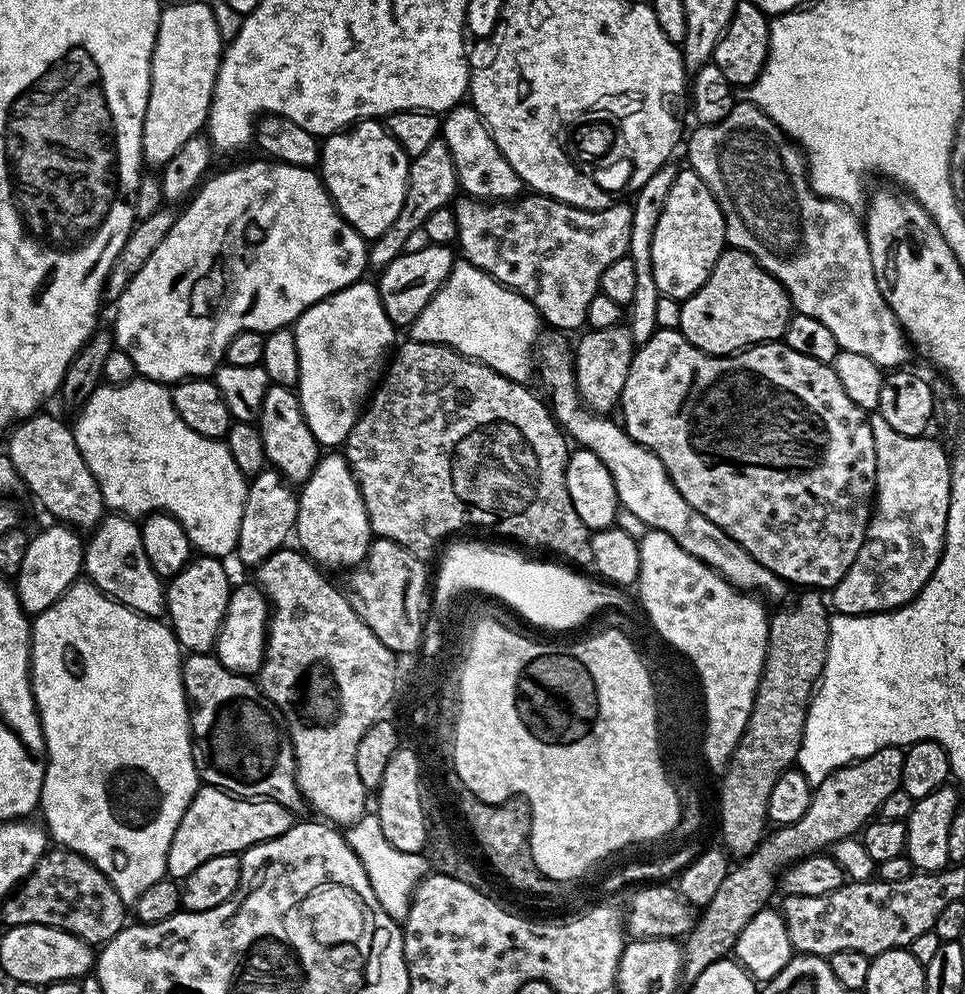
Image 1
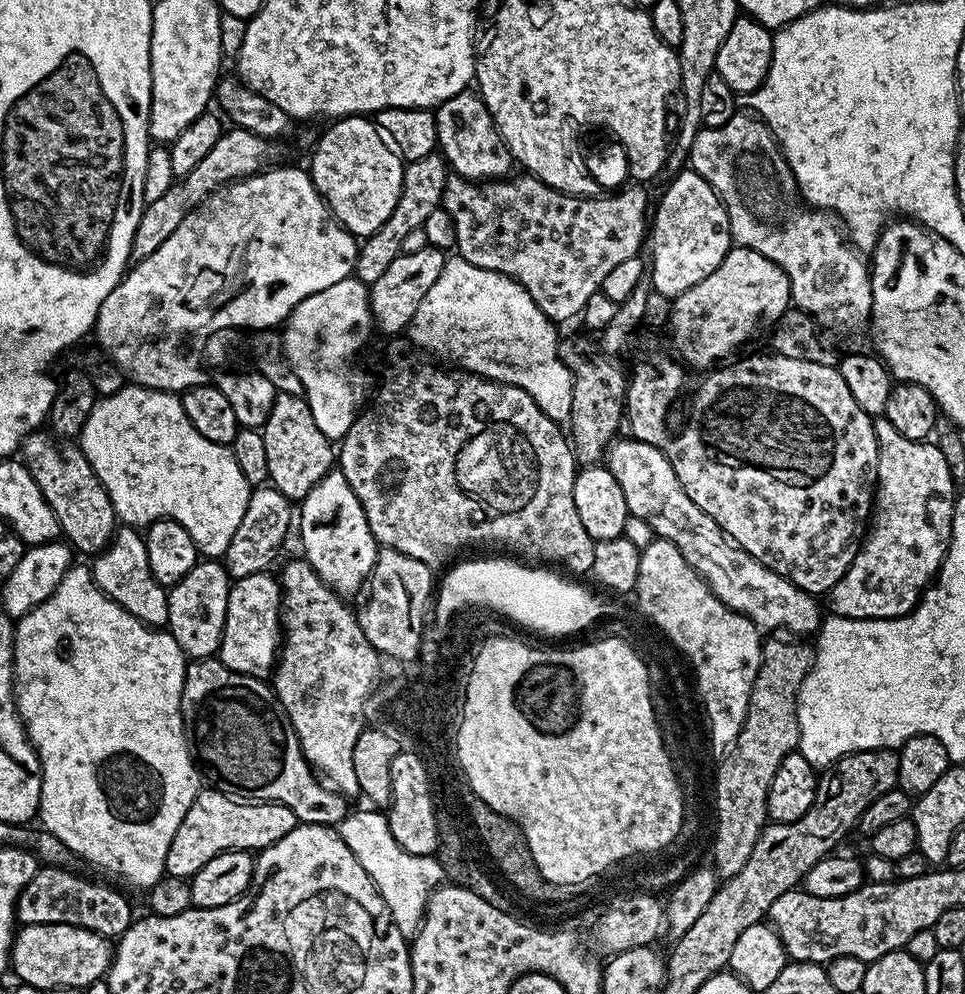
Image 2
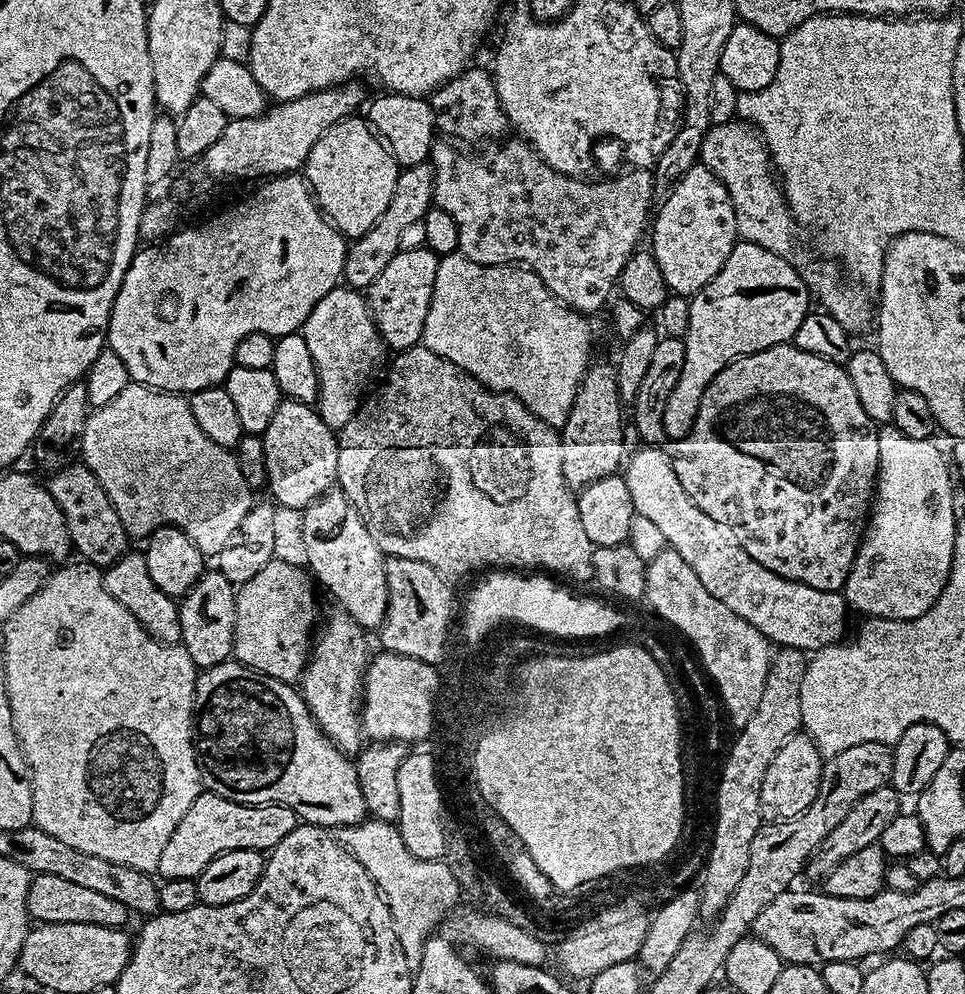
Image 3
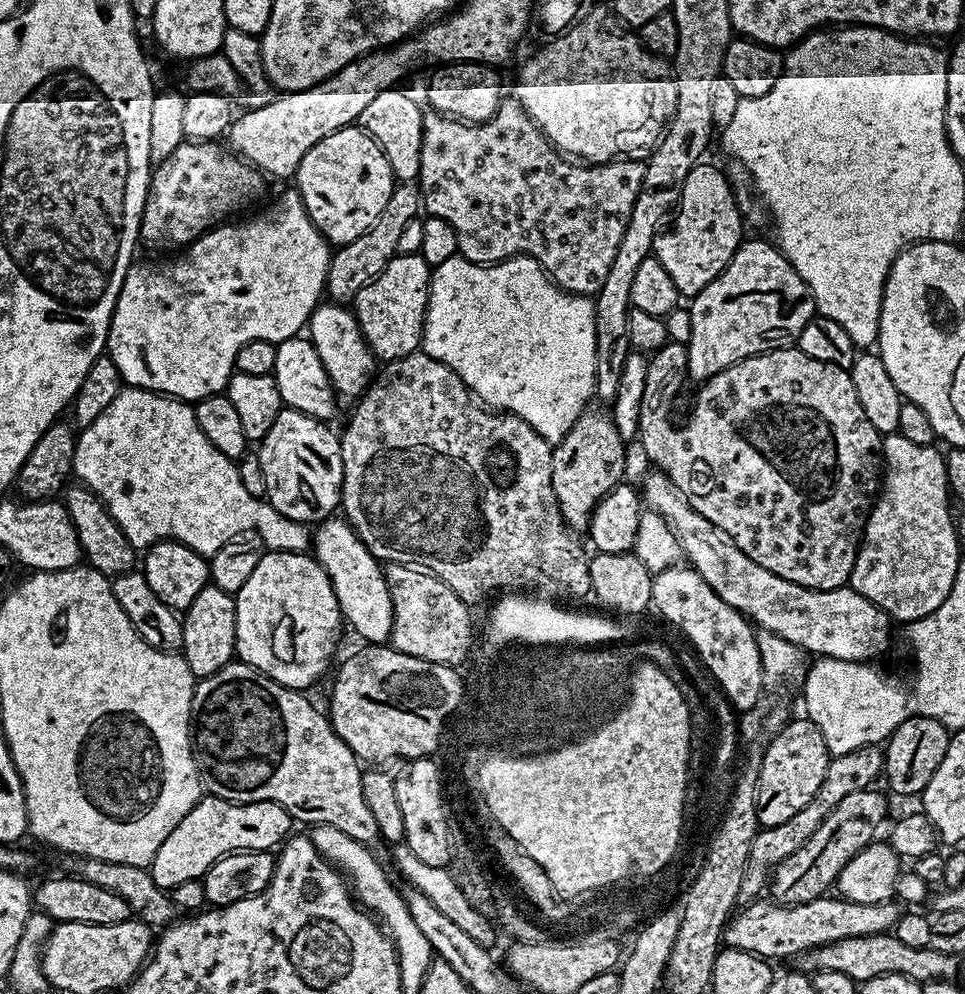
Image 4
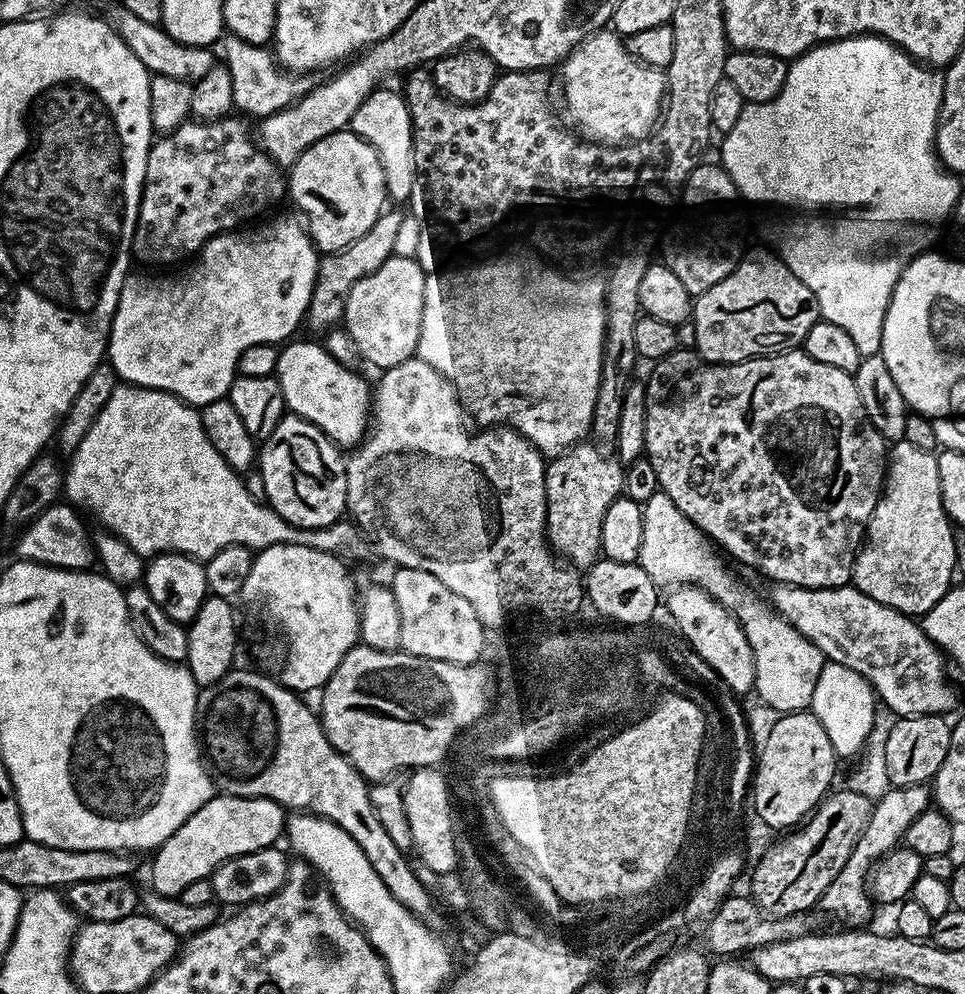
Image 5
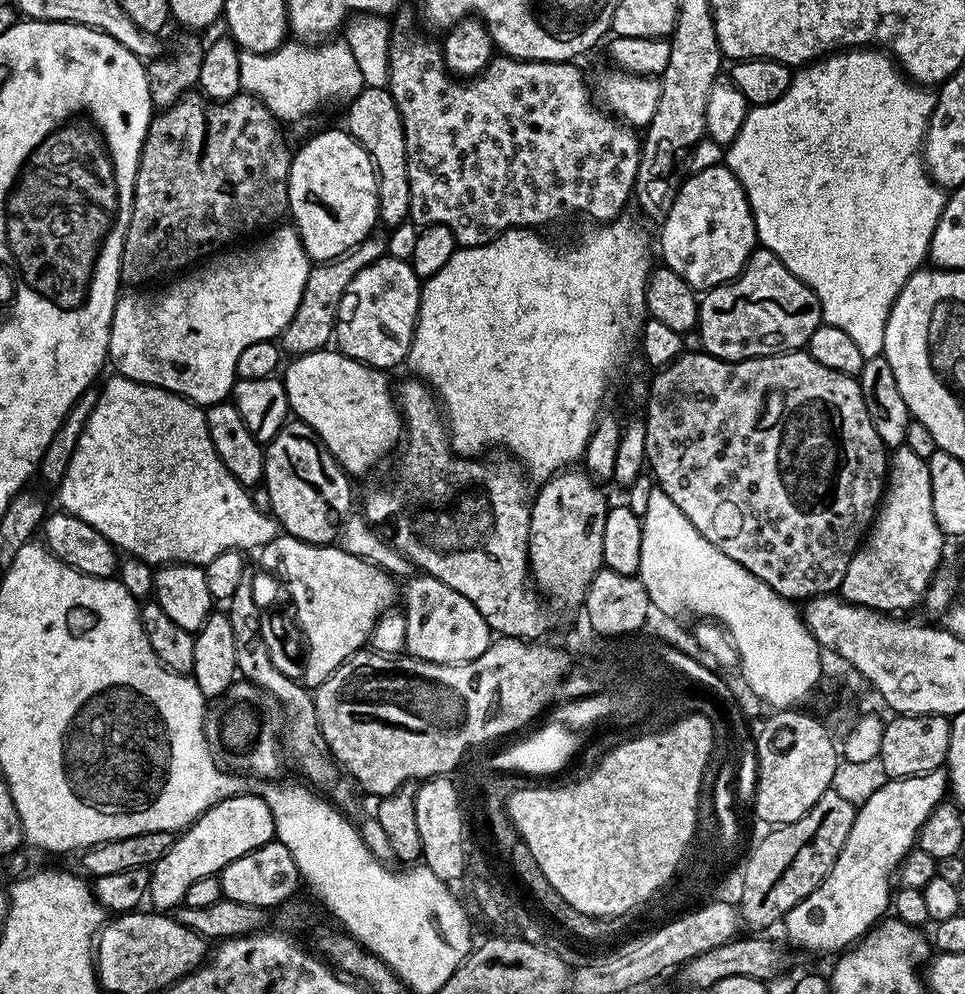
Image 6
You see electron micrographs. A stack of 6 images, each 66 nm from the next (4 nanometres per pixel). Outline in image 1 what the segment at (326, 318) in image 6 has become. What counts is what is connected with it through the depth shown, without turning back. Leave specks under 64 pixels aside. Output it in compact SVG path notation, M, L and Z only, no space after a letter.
M437 138L422 150L422 154L411 157L408 165L408 189L406 198L402 202L402 210L398 210L398 218L394 218L394 226L386 230L376 240L368 244L368 268L383 270L403 254L406 241L414 230L423 228L426 218L434 214L434 210L449 207L457 195L456 171L454 170L454 158L450 158L450 146L442 138Z

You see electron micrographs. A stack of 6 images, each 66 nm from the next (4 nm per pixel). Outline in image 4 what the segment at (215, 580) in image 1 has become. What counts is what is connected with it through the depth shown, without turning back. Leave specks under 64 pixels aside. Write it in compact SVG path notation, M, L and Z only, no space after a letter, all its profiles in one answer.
M209 582L198 593L198 598L182 613L184 633L182 655L190 666L193 677L203 678L233 663L236 656L236 597L226 590L218 590Z

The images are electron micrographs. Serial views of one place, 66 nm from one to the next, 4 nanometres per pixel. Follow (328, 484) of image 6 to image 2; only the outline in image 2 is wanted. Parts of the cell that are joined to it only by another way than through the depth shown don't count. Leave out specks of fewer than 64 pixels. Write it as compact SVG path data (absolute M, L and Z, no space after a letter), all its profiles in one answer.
M280 392L277 395L274 406L270 410L270 418L263 426L262 433L266 444L266 461L269 467L268 479L271 487L276 488L284 495L284 499L289 502L302 502L306 498L306 494L310 494L310 490L314 490L314 486L318 486L318 482L326 475L327 472L333 471L334 468L334 444L333 441L326 438L326 434L322 434L322 430L318 430L318 426L314 426L314 418L310 414L310 406L307 399L303 395L295 396L289 392Z

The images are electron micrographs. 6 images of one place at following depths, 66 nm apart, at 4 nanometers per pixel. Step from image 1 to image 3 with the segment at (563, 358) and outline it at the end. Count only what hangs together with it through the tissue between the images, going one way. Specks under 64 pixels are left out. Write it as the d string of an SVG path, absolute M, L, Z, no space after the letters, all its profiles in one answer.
M644 446L640 452L627 457L622 475L630 490L635 515L650 518L650 522L654 522L654 526L662 530L665 545L671 551L677 552L686 562L686 566L690 566L690 570L698 574L698 582L702 582L702 586L706 586L706 590L710 590L710 594L714 594L714 598L718 598L722 606L730 606L734 614L750 622L750 626L759 630L773 645L798 648L812 654L828 644L843 641L844 631L848 628L848 613L850 613L850 607L843 595L840 592L814 590L814 586L787 580L766 570L762 562L754 562L754 558L750 558L750 554L742 550L742 546L737 544L732 532L726 526L714 522L710 514L694 506L686 490L682 490L682 482L678 482L678 474L674 470L669 453L665 449L663 452L662 449L663 447L660 446Z

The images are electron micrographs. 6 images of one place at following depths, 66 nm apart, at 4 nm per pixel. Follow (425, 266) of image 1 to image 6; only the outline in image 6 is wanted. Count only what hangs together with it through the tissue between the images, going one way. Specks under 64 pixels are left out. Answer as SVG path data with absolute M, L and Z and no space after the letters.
M386 255L380 260L375 260L370 266L358 270L354 274L354 282L346 286L342 294L342 302L338 302L336 315L336 331L334 344L345 356L354 358L358 362L368 364L371 368L393 370L399 364L403 365L408 359L408 351L416 333L416 319L420 313L421 277L417 276L411 263Z

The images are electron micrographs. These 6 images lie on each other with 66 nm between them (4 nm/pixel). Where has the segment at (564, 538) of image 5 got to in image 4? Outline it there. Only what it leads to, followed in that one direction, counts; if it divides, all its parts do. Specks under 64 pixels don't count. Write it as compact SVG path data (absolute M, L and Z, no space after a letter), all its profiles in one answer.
M586 410L552 449L552 485L554 498L564 523L577 534L588 531L592 511L606 494L623 481L625 440L618 434L611 415Z

